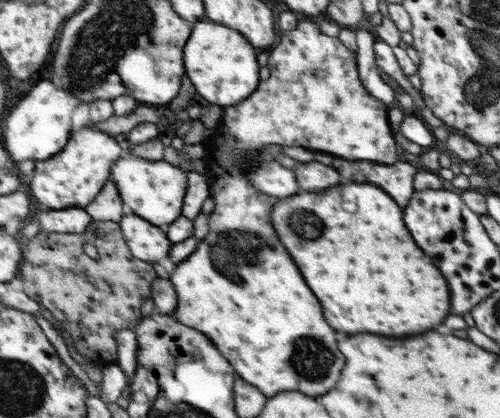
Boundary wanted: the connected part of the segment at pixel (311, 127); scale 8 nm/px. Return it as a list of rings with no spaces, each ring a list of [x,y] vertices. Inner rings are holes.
[[[298,20],[296,26],[289,31],[282,30],[278,37],[278,44],[274,46],[274,50],[268,56],[268,70],[270,74],[268,80],[262,80],[262,84],[258,84],[258,92],[254,92],[254,96],[250,96],[250,100],[242,100],[242,104],[224,108],[224,118],[219,123],[214,132],[214,137],[208,138],[201,142],[204,145],[205,154],[201,159],[207,166],[206,179],[208,179],[208,194],[214,201],[214,206],[208,215],[208,230],[206,235],[199,241],[198,248],[185,260],[175,267],[170,267],[170,279],[176,292],[178,292],[178,308],[173,316],[178,319],[178,322],[200,330],[204,336],[210,336],[210,342],[218,348],[218,352],[222,352],[222,356],[226,356],[226,360],[230,360],[230,364],[234,364],[234,372],[242,378],[242,380],[250,380],[250,384],[254,384],[254,388],[262,388],[262,392],[266,392],[266,396],[276,394],[278,390],[296,390],[296,392],[306,392],[306,396],[322,396],[324,392],[328,392],[338,376],[340,376],[340,368],[344,366],[344,358],[342,354],[336,350],[336,342],[334,342],[334,330],[322,320],[320,314],[320,306],[316,302],[316,298],[312,296],[312,292],[308,290],[308,286],[304,284],[302,276],[298,274],[296,266],[292,264],[292,260],[288,258],[286,250],[280,246],[280,242],[276,240],[274,230],[270,228],[271,212],[273,212],[274,203],[278,202],[278,198],[274,196],[266,196],[260,192],[258,188],[254,188],[249,180],[250,162],[253,158],[250,152],[252,150],[263,149],[268,144],[273,144],[275,150],[280,146],[302,146],[302,148],[310,148],[310,150],[320,150],[320,152],[328,152],[334,156],[340,156],[344,160],[368,160],[380,164],[392,164],[396,162],[396,144],[394,138],[390,134],[388,128],[388,120],[386,120],[386,108],[382,106],[382,102],[374,100],[370,96],[368,90],[364,87],[362,80],[358,80],[356,76],[356,62],[354,60],[354,52],[350,52],[348,48],[344,48],[339,40],[324,36],[318,32],[318,28],[312,22],[301,22]]]

